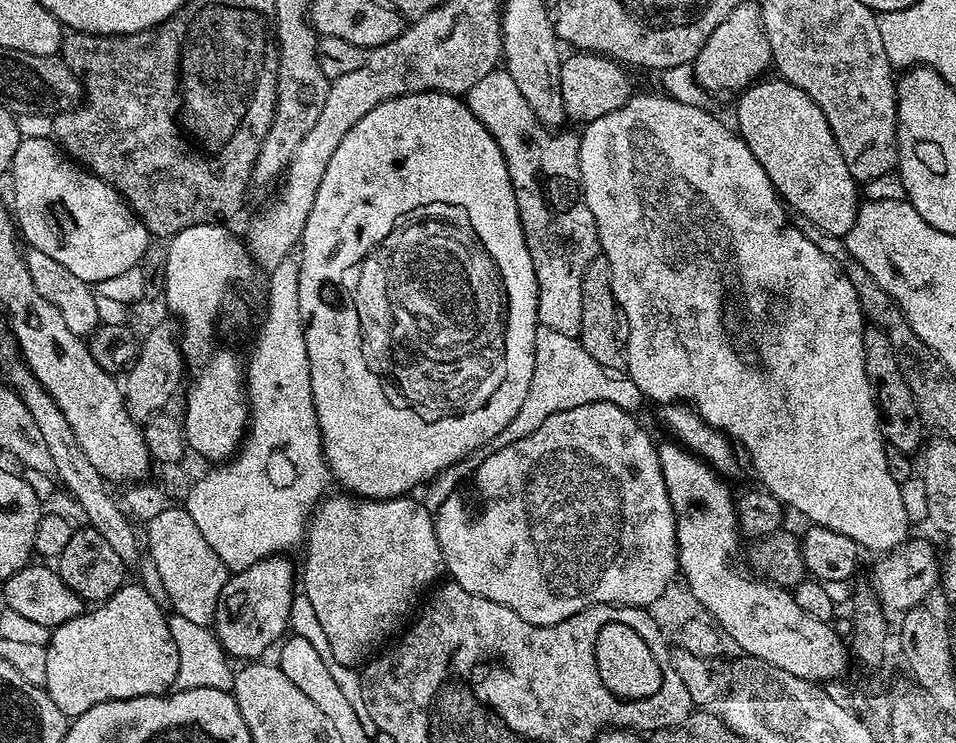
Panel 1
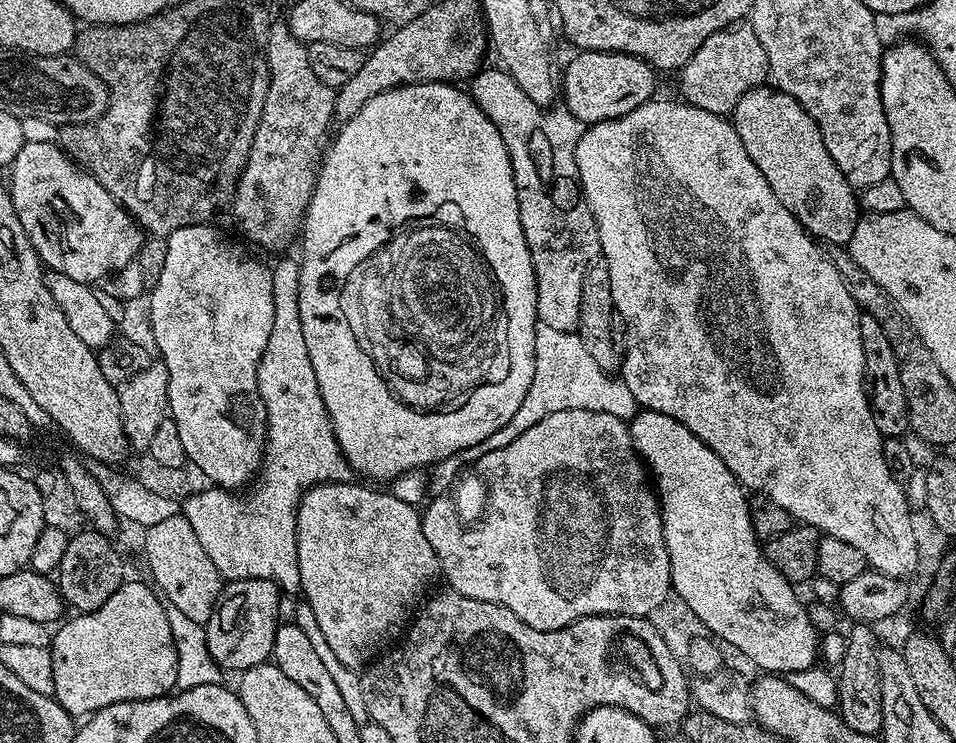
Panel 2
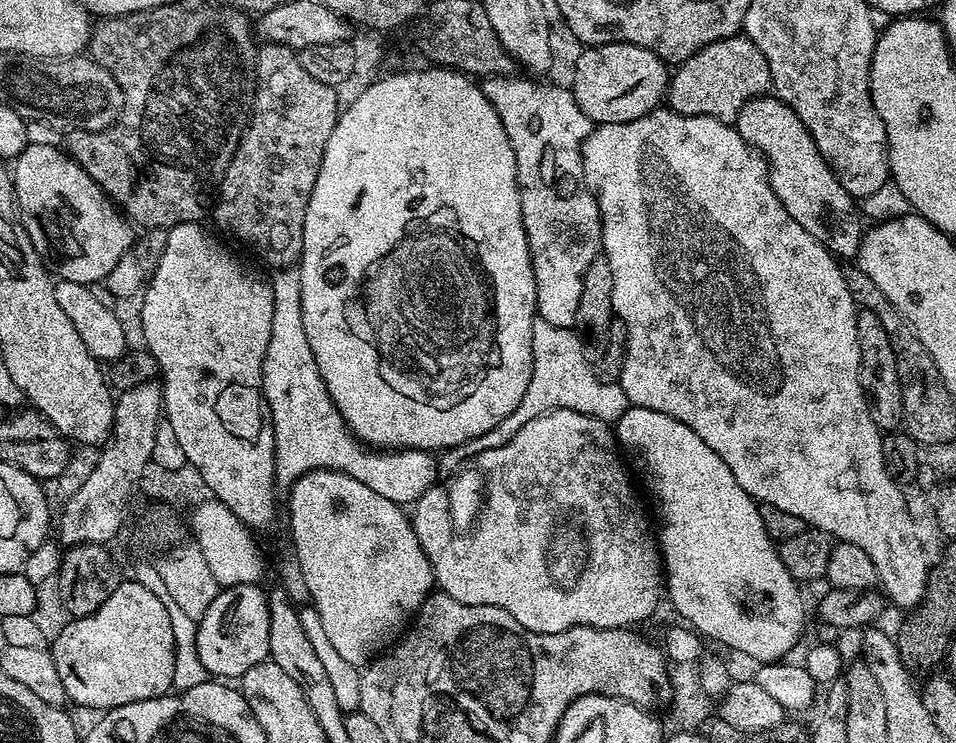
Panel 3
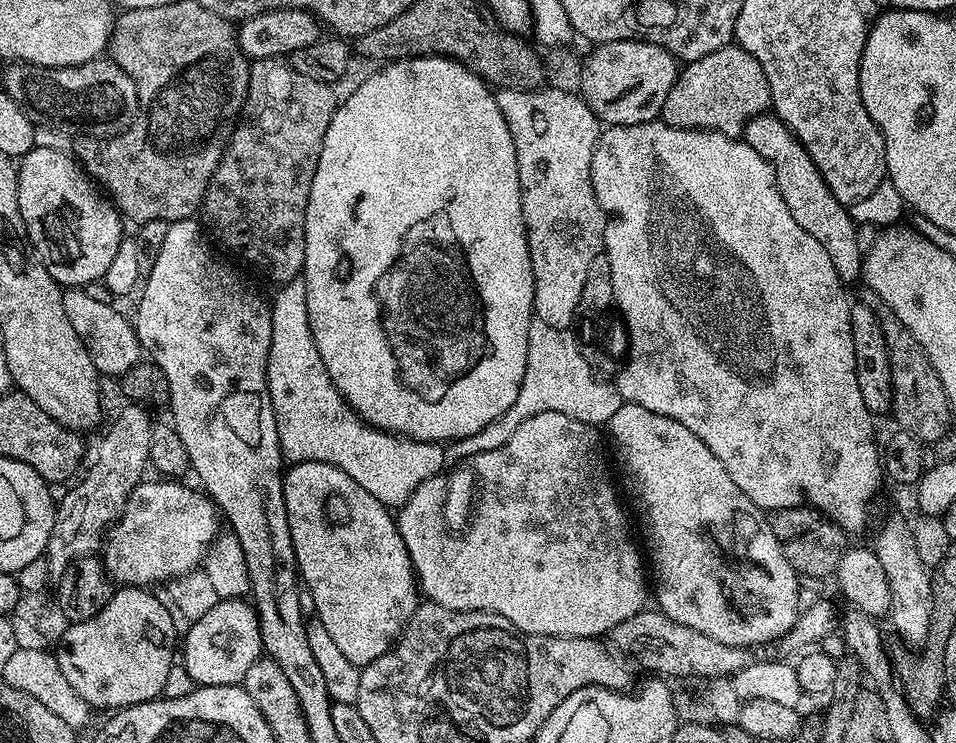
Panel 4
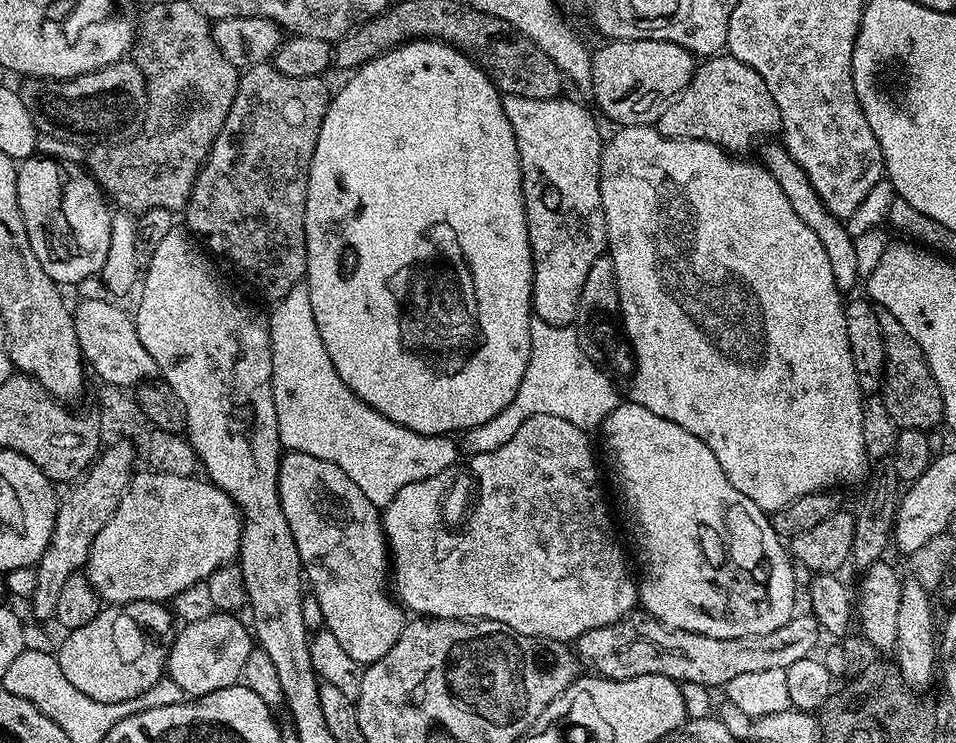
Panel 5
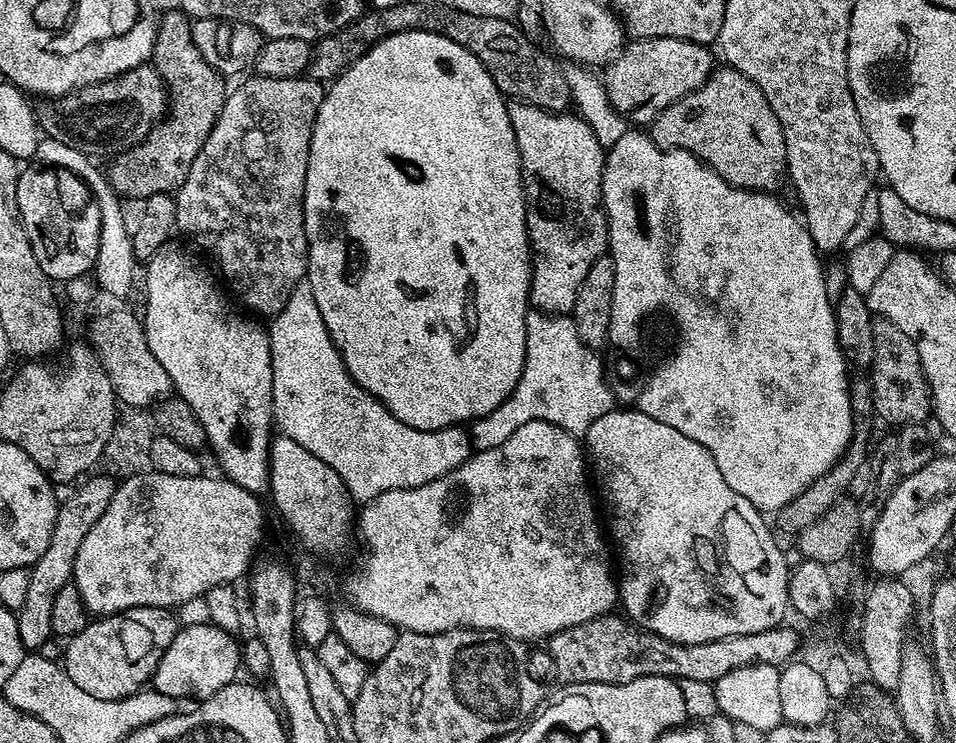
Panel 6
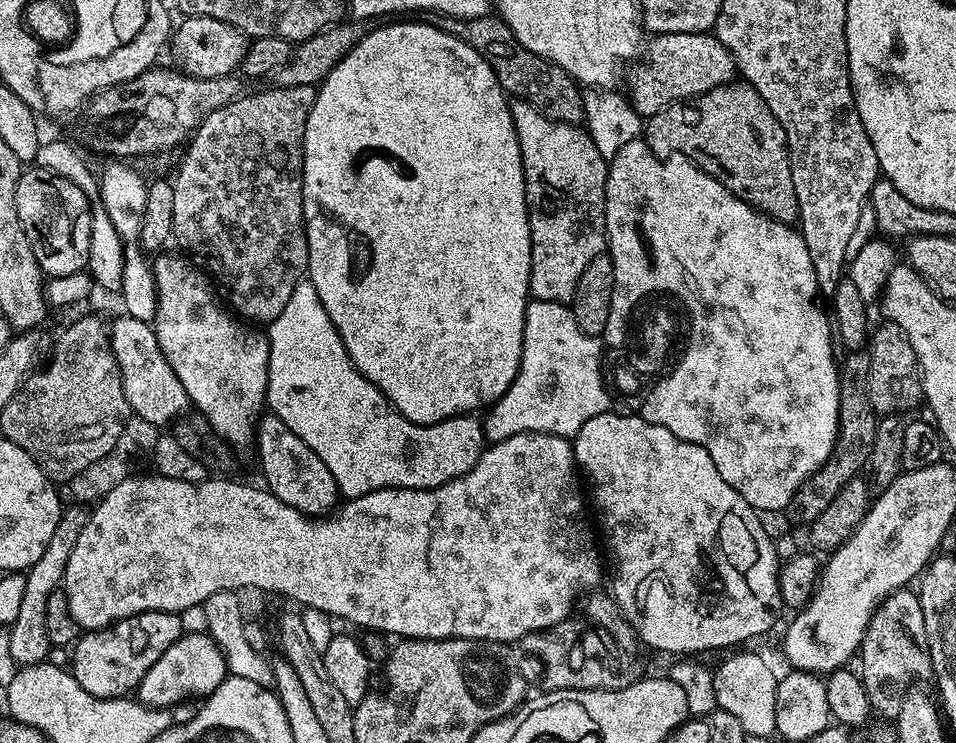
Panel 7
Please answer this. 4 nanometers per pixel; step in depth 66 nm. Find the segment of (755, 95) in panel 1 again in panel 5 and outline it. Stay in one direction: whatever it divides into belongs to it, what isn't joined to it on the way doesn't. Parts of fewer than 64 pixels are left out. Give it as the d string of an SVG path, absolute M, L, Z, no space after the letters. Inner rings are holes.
M770 142L762 152L761 161L767 171L778 182L778 186L782 189L782 194L785 194L789 199L790 206L794 209L794 214L805 222L810 230L817 235L819 242L826 249L826 258L830 261L830 270L833 271L835 286L841 294L848 294L848 291L855 288L857 282L860 282L856 248L853 242L853 237L849 234L845 223L836 216L830 215L825 210L824 203L817 196L817 192L809 184L805 172L792 156L789 155L787 149L779 143Z

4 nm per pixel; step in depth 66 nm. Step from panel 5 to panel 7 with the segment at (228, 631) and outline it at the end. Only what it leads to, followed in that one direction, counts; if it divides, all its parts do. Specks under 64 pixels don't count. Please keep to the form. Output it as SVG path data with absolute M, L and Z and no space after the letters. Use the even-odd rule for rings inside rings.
M203 632L181 634L174 646L170 646L170 650L166 650L166 654L162 654L162 658L158 658L150 670L146 670L138 689L138 699L149 708L171 709L173 704L182 704L196 698L192 696L211 696L227 676L228 667L224 655L211 636Z

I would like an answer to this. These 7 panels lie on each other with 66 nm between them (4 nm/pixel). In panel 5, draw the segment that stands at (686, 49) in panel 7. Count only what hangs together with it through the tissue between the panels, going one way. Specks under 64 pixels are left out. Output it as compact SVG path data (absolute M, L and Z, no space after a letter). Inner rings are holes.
M608 40L600 49L592 52L592 86L590 95L600 107L599 115L613 120L616 126L633 124L655 125L662 110L690 82L698 67L697 57L682 46L669 40Z

